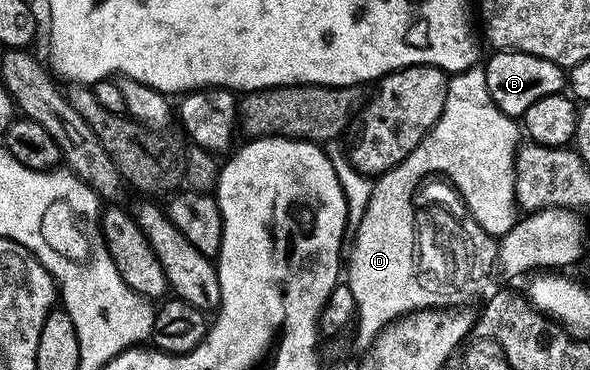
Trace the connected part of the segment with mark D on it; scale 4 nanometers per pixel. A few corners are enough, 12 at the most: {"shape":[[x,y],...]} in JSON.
{"shape":[[484,69],[449,78],[443,112],[372,183],[347,250],[355,334],[409,314],[413,193],[446,174],[500,240],[519,218],[523,130]]}

